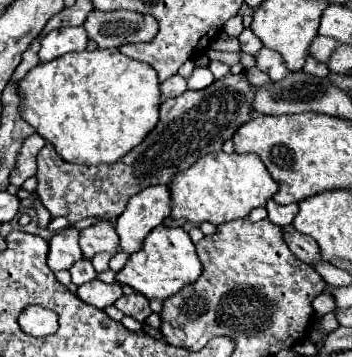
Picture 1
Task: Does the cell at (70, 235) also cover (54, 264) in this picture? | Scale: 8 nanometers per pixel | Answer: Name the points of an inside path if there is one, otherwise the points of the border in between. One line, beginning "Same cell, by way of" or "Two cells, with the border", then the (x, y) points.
Same cell, by way of (61, 245), (55, 250)

